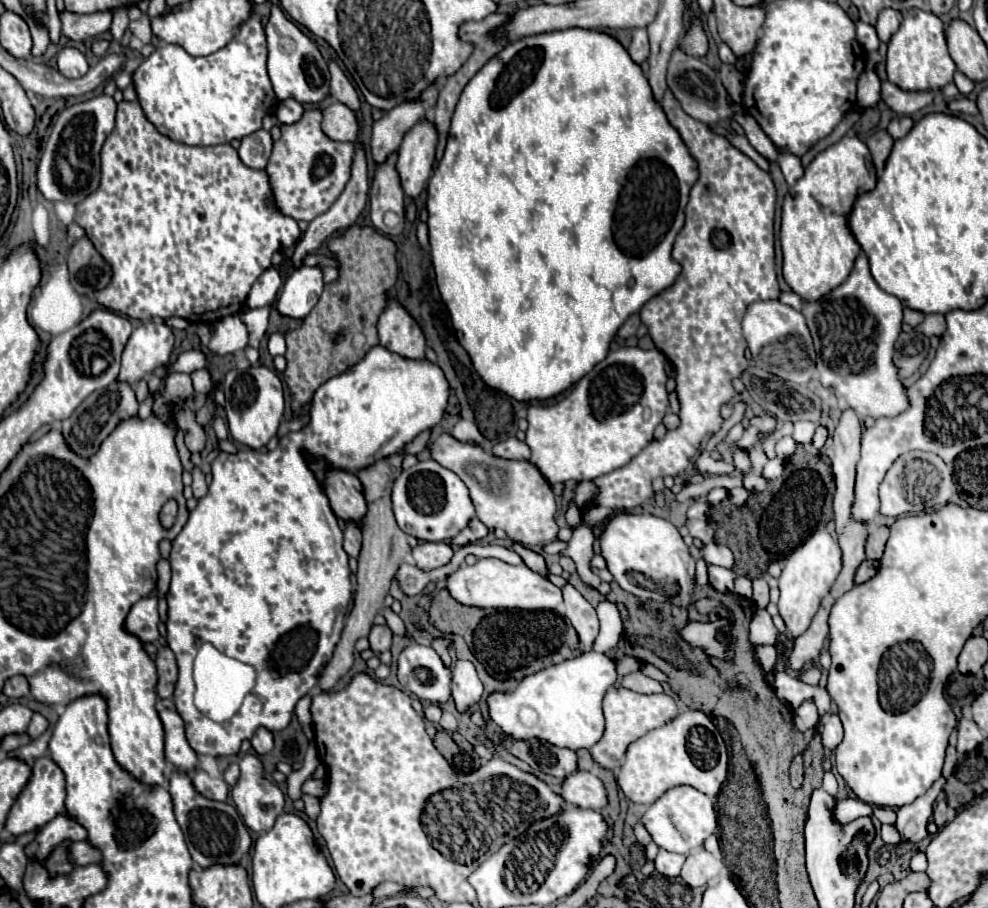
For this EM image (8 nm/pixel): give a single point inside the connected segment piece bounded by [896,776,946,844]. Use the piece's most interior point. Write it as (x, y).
(912, 819)

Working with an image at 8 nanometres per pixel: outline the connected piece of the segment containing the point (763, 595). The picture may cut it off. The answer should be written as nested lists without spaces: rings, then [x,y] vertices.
[[[756,578],[754,580],[754,596],[752,596],[752,600],[754,600],[754,604],[760,610],[764,610],[768,606],[768,602],[770,602],[770,588],[768,588],[764,578]]]

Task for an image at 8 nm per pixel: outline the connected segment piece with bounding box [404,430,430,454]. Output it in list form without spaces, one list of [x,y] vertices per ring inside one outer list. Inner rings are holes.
[[[426,430],[426,432],[420,432],[410,444],[406,444],[406,454],[418,454],[418,452],[422,452],[424,448],[426,448],[426,444],[428,444],[428,436],[430,436],[430,430]]]

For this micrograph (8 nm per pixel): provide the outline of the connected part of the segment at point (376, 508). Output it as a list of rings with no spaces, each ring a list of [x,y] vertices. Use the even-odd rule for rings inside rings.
[[[392,454],[384,460],[378,460],[374,466],[360,470],[356,476],[360,478],[360,482],[364,484],[364,496],[368,502],[368,514],[364,518],[364,528],[362,528],[362,552],[358,556],[358,588],[356,588],[356,596],[354,596],[354,608],[346,620],[346,626],[342,630],[342,638],[334,650],[332,660],[326,664],[324,672],[318,678],[318,688],[322,692],[330,690],[352,666],[354,662],[354,644],[358,638],[368,636],[370,628],[372,628],[372,620],[374,616],[380,612],[386,594],[390,592],[390,584],[392,578],[398,570],[398,566],[402,562],[412,564],[412,548],[418,544],[418,540],[406,532],[402,532],[394,520],[392,514],[392,504],[390,504],[390,490],[392,490],[392,482],[400,476],[402,472],[402,454]]]

